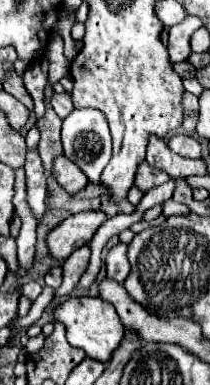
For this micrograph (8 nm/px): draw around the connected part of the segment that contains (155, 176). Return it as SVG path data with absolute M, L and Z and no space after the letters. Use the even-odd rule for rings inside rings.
M147 161L141 163L141 167L137 169L137 175L135 175L135 185L143 193L153 189L153 187L157 187L157 185L161 185L161 183L165 183L165 181L169 181L169 175L159 171L159 169L155 169L155 167L149 167Z

